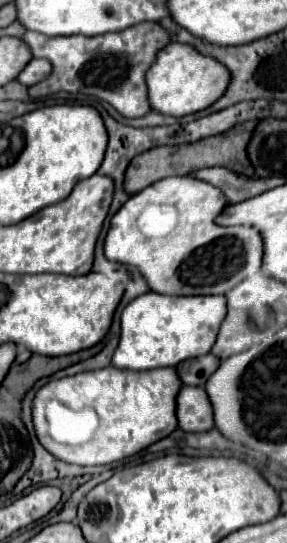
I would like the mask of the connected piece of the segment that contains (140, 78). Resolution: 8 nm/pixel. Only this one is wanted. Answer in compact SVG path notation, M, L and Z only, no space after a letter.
M144 21L120 33L104 33L96 37L44 37L42 33L26 31L22 39L30 45L34 57L50 59L54 65L50 77L30 87L30 97L46 97L58 91L84 93L108 101L124 117L144 117L152 109L148 105L144 77L152 61L156 61L156 53L170 43L170 33L156 21Z

